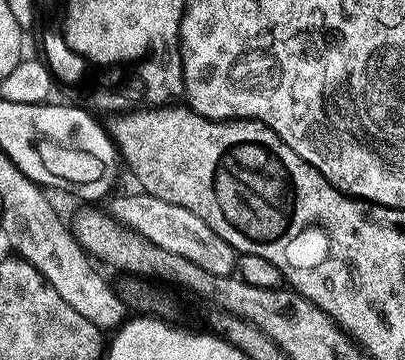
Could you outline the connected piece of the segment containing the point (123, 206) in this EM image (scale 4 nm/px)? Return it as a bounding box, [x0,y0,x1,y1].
[109,193,238,277]

